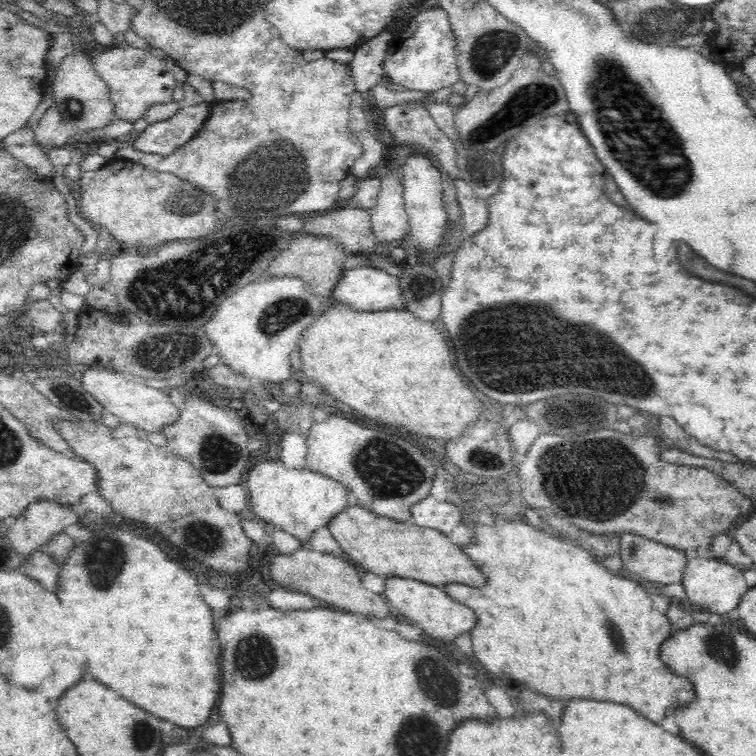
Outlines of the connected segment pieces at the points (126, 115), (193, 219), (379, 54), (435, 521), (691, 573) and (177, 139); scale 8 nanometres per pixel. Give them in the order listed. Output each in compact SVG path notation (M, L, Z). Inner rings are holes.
M122 42L119 46L111 46L92 58L94 70L100 79L106 82L110 91L110 100L114 105L114 118L136 122L147 114L154 104L173 102L174 88L177 81L171 71L166 69L164 61L146 49L135 48Z
M115 159L93 171L83 171L79 180L81 200L79 215L94 227L103 226L125 249L148 250L164 242L197 239L212 234L217 228L215 198L178 175L147 169L144 165L128 159ZM148 178L156 178L156 188L150 188Z
M384 30L355 50L354 58L348 65L358 93L366 93L381 84L385 77L385 56L393 38L390 32Z
M431 494L412 505L410 511L410 522L418 526L450 532L462 524L462 513L457 504L438 502Z
M686 552L687 566L684 571L682 585L687 594L689 605L700 606L710 613L727 616L730 610L736 610L740 599L749 589L744 579L743 568L731 565L720 559L700 558L696 552Z
M205 101L196 106L182 104L180 110L167 120L148 125L130 144L145 154L170 155L196 136L211 111L212 102Z

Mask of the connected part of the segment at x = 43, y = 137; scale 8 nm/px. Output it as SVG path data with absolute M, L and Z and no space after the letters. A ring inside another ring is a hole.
M48 108L40 122L32 129L35 132L36 143L42 148L61 147L73 140L66 130L65 121L60 112L55 108Z

